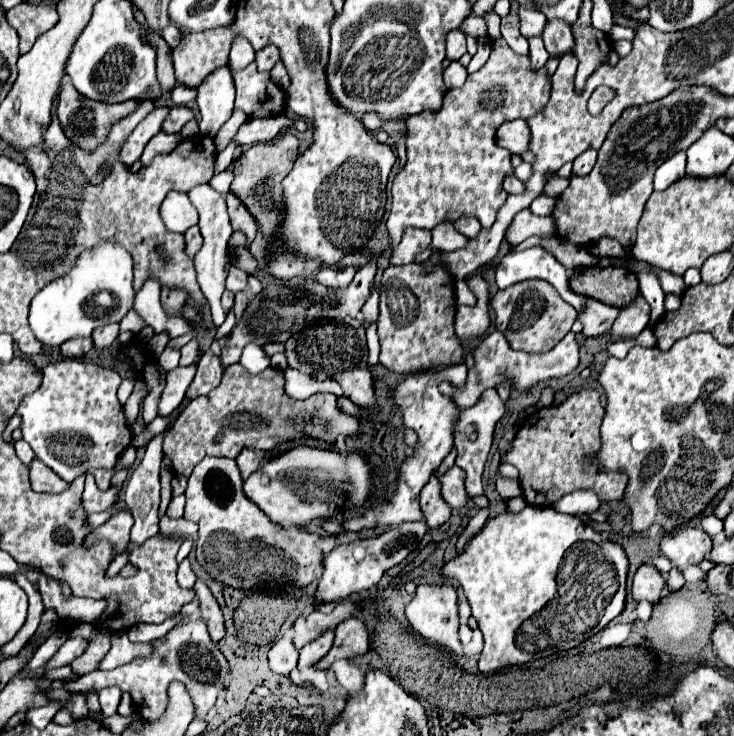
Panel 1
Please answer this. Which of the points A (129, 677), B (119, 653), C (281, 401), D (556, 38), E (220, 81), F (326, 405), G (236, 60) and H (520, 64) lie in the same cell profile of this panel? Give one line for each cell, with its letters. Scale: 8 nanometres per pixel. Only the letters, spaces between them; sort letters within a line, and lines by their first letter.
A
B
C F
D
E
G
H

